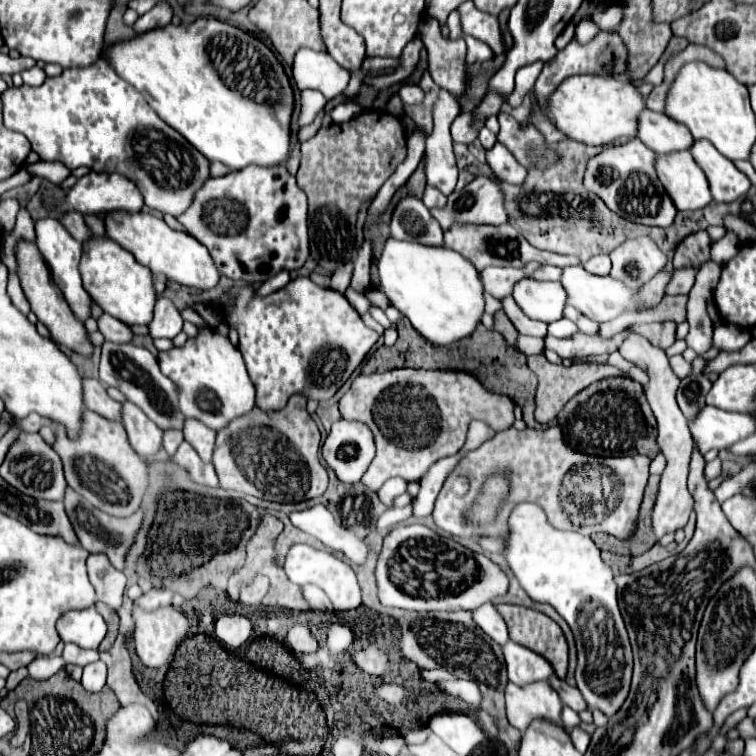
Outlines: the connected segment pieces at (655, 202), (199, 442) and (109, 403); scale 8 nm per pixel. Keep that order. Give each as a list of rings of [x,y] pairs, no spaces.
[[[633,138],[621,146],[607,148],[589,160],[585,172],[585,188],[589,192],[595,192],[613,212],[631,222],[669,228],[675,220],[677,208],[657,178],[655,160],[657,154],[649,150],[639,138]]]
[[[187,418],[185,430],[183,430],[185,440],[197,450],[201,460],[209,464],[213,460],[213,450],[215,450],[215,434],[207,426],[201,426],[201,422]]]
[[[91,378],[83,380],[83,398],[87,410],[97,412],[107,420],[117,420],[117,422],[121,420],[121,404],[107,394],[105,386],[99,380],[91,380]]]

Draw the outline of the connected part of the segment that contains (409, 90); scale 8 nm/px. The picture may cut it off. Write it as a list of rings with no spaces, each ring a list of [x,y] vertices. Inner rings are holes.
[[[405,84],[399,90],[399,98],[405,104],[419,104],[423,100],[423,90],[419,86],[415,86],[415,84]]]

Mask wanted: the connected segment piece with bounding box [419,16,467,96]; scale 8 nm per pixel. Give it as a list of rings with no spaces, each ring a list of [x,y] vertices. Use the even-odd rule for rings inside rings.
[[[427,16],[421,22],[419,38],[429,52],[429,74],[435,84],[447,88],[455,96],[463,96],[467,90],[467,62],[465,40],[445,40],[437,30],[437,20]]]

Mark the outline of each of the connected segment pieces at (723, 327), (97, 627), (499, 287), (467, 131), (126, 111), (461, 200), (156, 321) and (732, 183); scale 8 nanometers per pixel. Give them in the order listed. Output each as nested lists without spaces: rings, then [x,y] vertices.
[[[729,322],[715,324],[715,330],[713,330],[713,348],[717,348],[719,352],[737,352],[749,340],[751,340],[751,334],[745,328],[733,326]]]
[[[97,608],[65,612],[57,622],[57,632],[63,642],[73,642],[81,648],[99,648],[107,626]]]
[[[527,262],[523,268],[495,268],[493,266],[481,272],[481,280],[487,294],[491,294],[497,300],[503,300],[513,294],[513,286],[519,280],[529,278],[537,268],[541,268],[541,264],[537,262]]]
[[[463,112],[463,114],[459,114],[459,116],[455,118],[455,122],[453,122],[453,128],[450,128],[453,140],[471,146],[471,144],[479,138],[479,130],[475,130],[473,126],[475,126],[475,122],[473,122],[473,112]]]
[[[105,56],[85,68],[67,68],[61,76],[47,78],[39,88],[27,84],[21,88],[7,88],[1,94],[1,100],[5,128],[25,134],[33,152],[37,152],[41,160],[63,162],[69,170],[87,166],[93,172],[119,172],[137,184],[151,210],[167,212],[171,216],[185,212],[193,192],[209,178],[209,160],[201,158],[201,154],[197,154],[177,130],[161,122],[157,112],[147,106],[145,98],[117,76]]]
[[[481,174],[461,192],[453,192],[443,210],[431,210],[431,214],[447,230],[455,220],[477,224],[505,224],[509,214],[505,210],[505,192],[489,176]]]
[[[159,298],[155,304],[155,318],[149,324],[151,338],[175,338],[183,328],[179,308],[169,298]]]
[[[697,140],[693,144],[691,154],[697,160],[697,164],[705,170],[715,202],[731,204],[745,200],[751,188],[749,178],[741,170],[737,170],[737,166],[729,162],[723,154],[717,154],[711,142]]]

